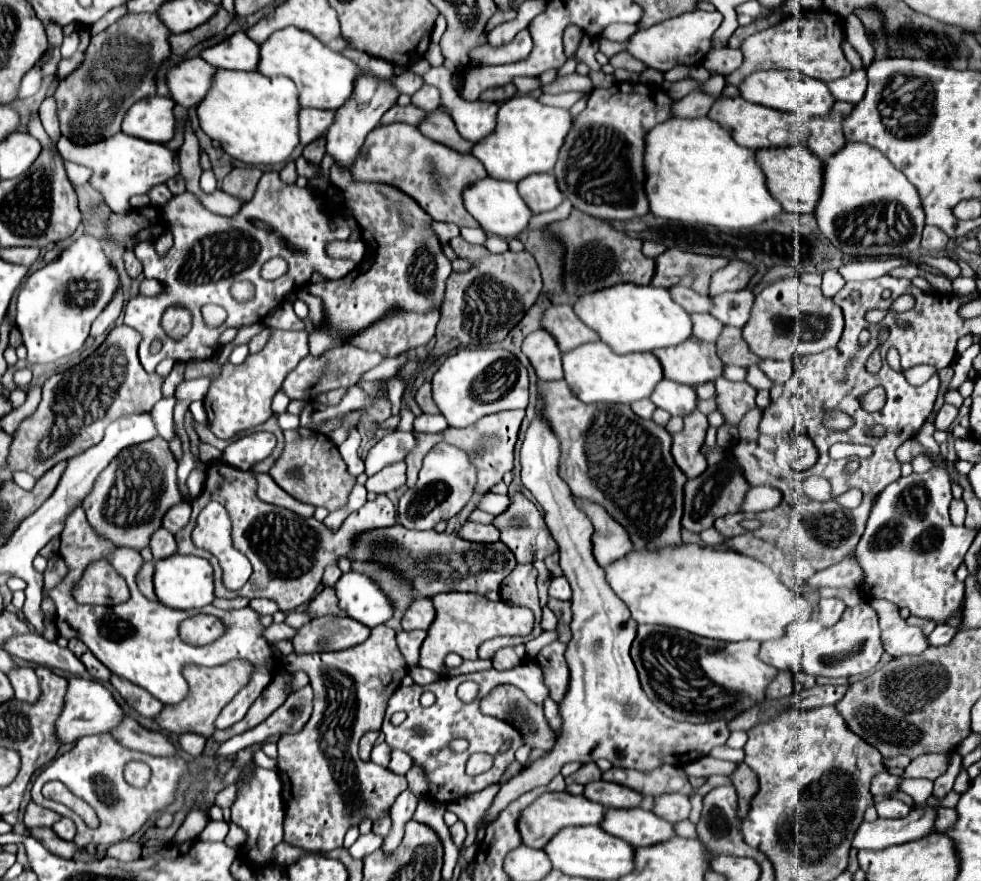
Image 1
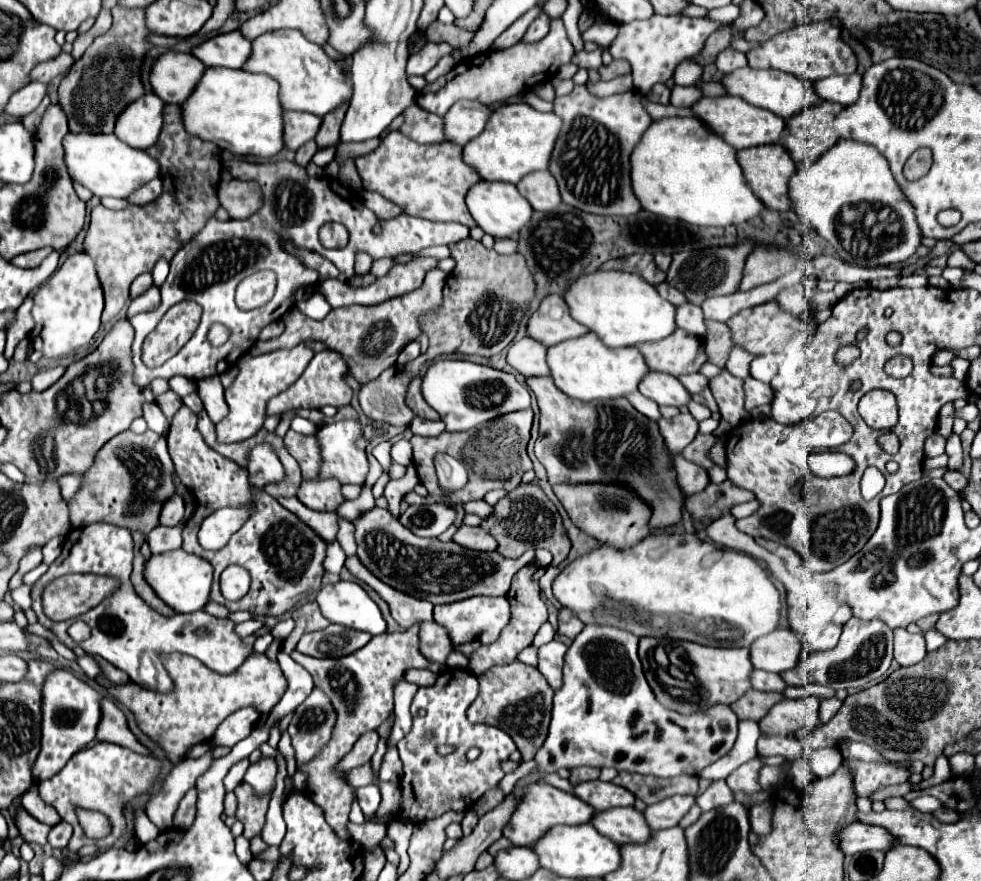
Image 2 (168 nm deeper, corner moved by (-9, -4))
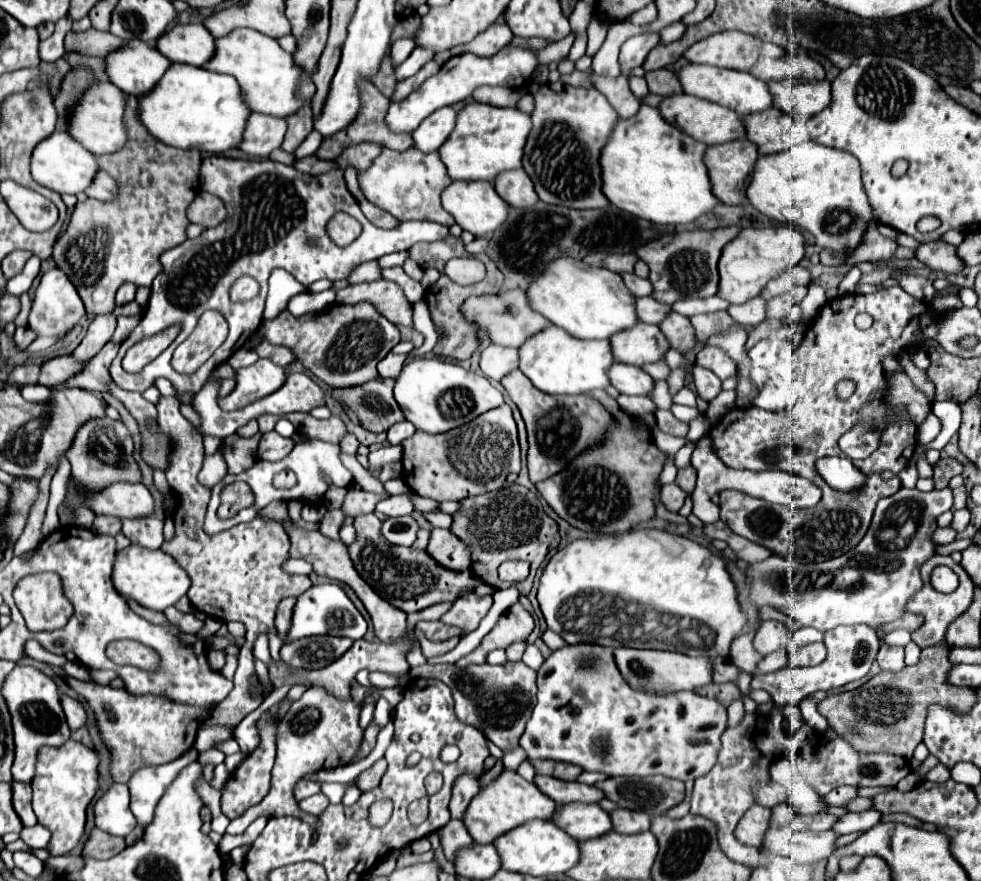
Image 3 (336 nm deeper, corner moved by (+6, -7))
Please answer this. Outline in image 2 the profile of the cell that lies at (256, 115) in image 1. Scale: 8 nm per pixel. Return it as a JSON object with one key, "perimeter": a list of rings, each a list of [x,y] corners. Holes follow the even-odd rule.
{"perimeter":[[[206,68],[200,86],[192,98],[180,106],[184,110],[184,126],[190,134],[218,144],[236,156],[272,158],[284,150],[282,138],[282,106],[278,102],[276,80],[264,74],[252,74],[230,68]]]}

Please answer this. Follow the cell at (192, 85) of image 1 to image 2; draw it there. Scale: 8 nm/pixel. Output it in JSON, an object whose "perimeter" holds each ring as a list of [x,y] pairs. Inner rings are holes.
{"perimeter":[[[166,52],[158,56],[150,68],[150,86],[166,104],[182,104],[198,84],[204,64],[192,54]]]}

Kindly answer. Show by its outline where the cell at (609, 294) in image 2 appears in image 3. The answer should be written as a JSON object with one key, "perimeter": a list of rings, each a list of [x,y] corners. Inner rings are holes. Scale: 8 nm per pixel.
{"perimeter":[[[571,257],[553,261],[553,265],[533,281],[527,297],[533,309],[577,339],[611,339],[611,335],[639,323],[635,309],[637,299],[625,287],[619,273],[605,267],[591,267]]]}

